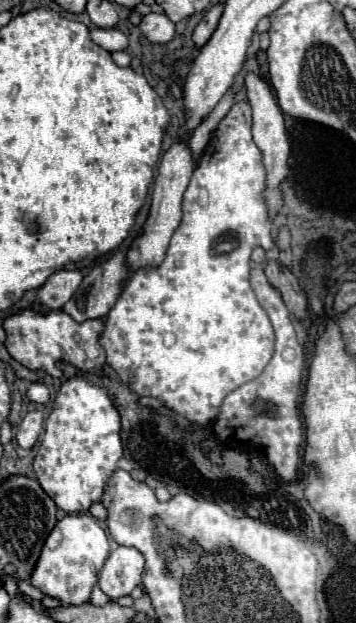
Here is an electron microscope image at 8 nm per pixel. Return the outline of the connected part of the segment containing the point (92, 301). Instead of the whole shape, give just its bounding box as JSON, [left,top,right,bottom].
[63,249,129,321]

